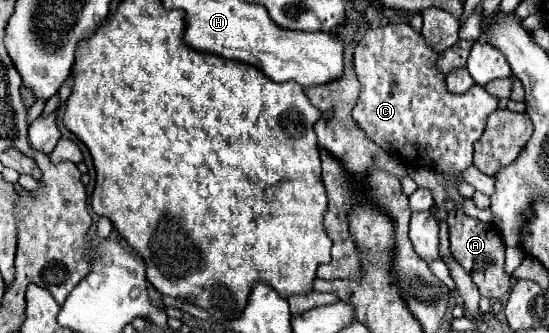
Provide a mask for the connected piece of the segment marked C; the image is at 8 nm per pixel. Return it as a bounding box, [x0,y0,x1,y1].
[352,23,498,205]

